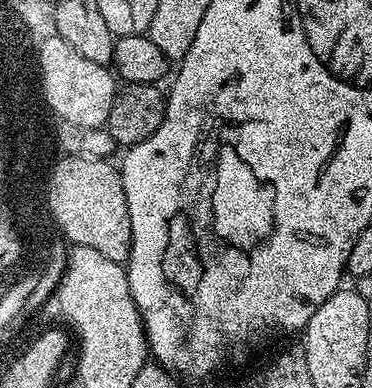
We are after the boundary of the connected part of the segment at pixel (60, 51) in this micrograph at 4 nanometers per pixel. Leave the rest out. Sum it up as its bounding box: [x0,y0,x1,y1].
[37,34,116,128]

